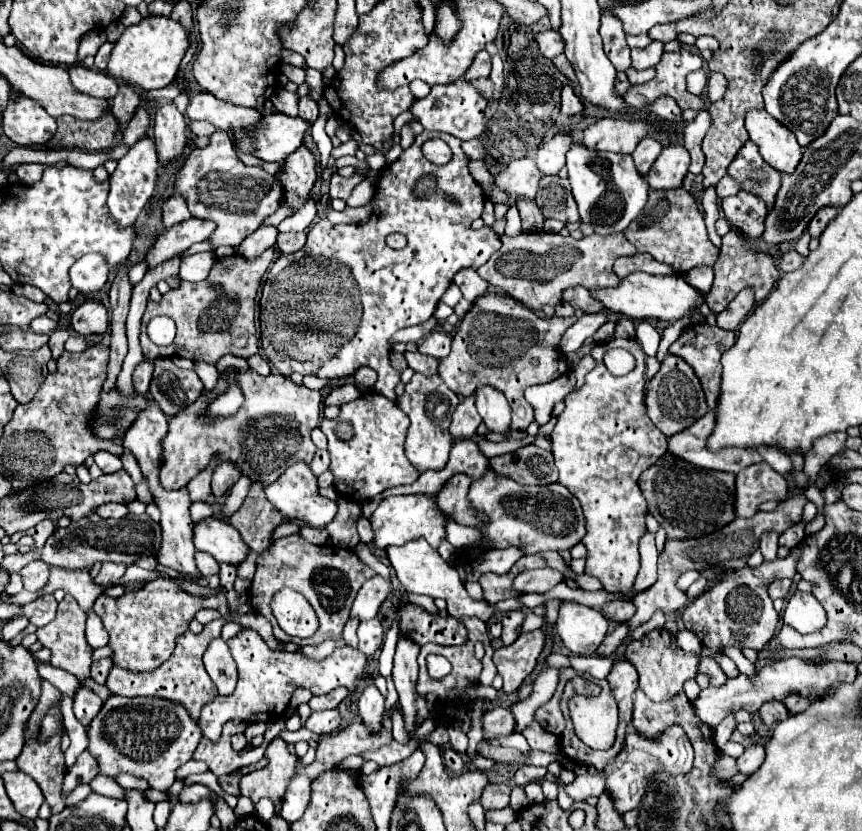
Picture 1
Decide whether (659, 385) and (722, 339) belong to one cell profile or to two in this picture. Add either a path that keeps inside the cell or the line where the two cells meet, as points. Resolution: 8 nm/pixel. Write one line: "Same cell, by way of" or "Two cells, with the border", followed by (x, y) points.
Two cells, with the border (669, 353), (686, 359), (686, 362), (694, 367), (694, 372), (698, 375), (704, 389), (709, 409)

